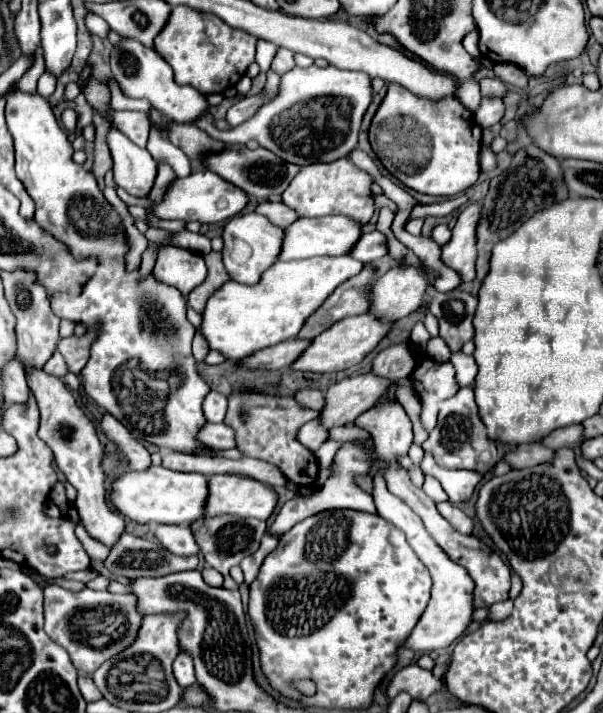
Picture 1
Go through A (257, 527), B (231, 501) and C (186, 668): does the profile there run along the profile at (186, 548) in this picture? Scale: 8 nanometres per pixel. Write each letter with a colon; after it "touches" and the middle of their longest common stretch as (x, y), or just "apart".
A: touches (194, 538)
B: apart
C: apart

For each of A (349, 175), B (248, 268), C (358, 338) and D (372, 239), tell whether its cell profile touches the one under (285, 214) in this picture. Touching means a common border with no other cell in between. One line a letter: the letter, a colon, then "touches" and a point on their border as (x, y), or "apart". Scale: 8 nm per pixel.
A: touches (289, 207)
B: touches (269, 220)
C: apart
D: apart

